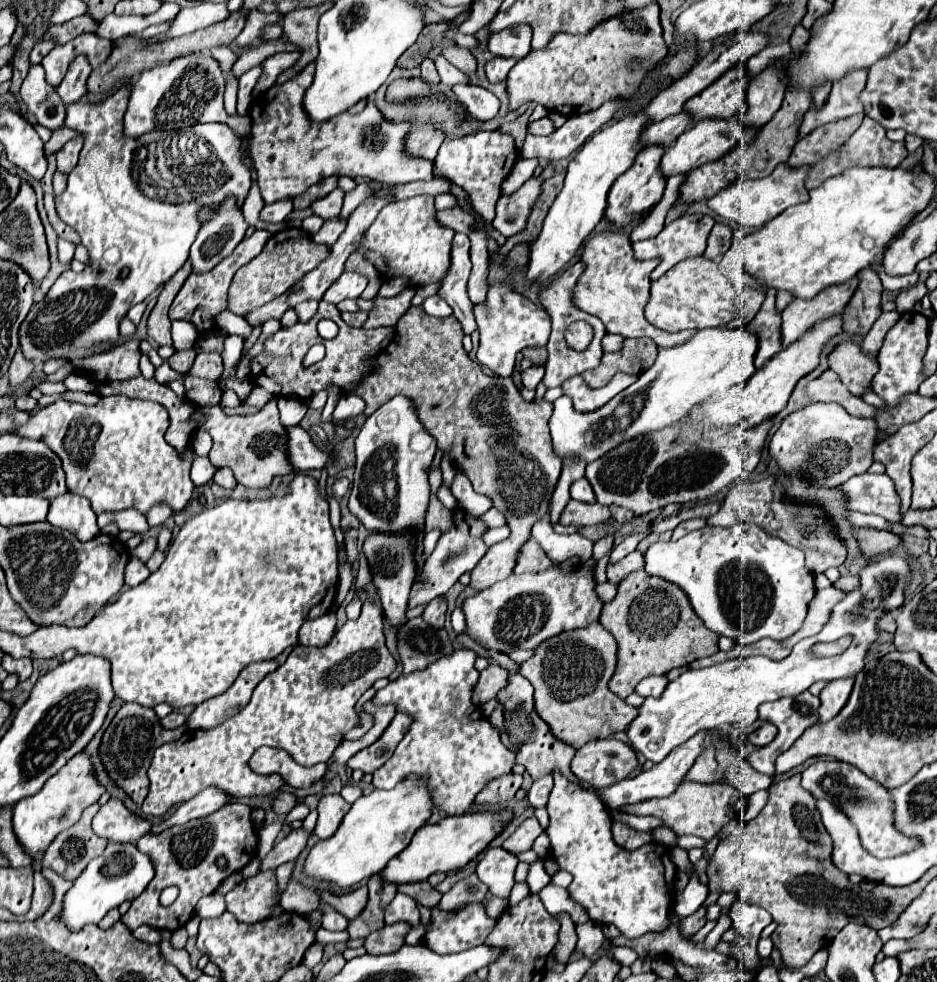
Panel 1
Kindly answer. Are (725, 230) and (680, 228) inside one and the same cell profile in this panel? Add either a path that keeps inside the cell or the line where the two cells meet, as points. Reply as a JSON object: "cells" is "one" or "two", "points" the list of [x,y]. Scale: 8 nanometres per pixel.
{"cells":"two","points":[[703,254],[706,249],[706,242],[709,238],[711,229],[715,226],[716,223]]}

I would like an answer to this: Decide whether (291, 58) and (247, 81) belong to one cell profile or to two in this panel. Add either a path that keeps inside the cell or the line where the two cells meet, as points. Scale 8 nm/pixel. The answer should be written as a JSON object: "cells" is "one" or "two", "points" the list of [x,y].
{"cells":"two","points":[[253,97],[253,89],[255,88],[255,85],[257,84],[257,81],[259,80],[259,77],[262,73],[261,66]]}

